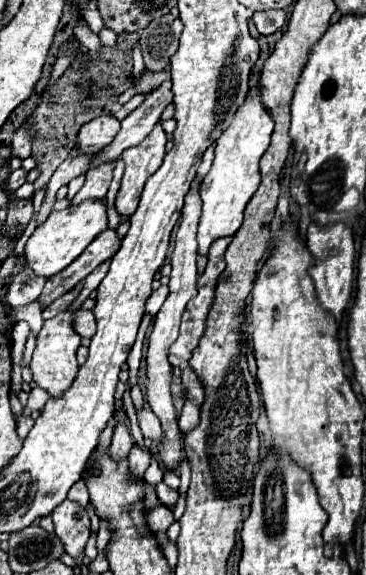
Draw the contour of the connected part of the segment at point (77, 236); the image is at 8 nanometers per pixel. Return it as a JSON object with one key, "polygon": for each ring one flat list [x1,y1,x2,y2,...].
{"polygon":[[85,200,71,204,59,212,51,212,49,218,39,224,25,246,25,262,39,276,53,276,67,268,103,230,107,230,107,206,105,200]]}

